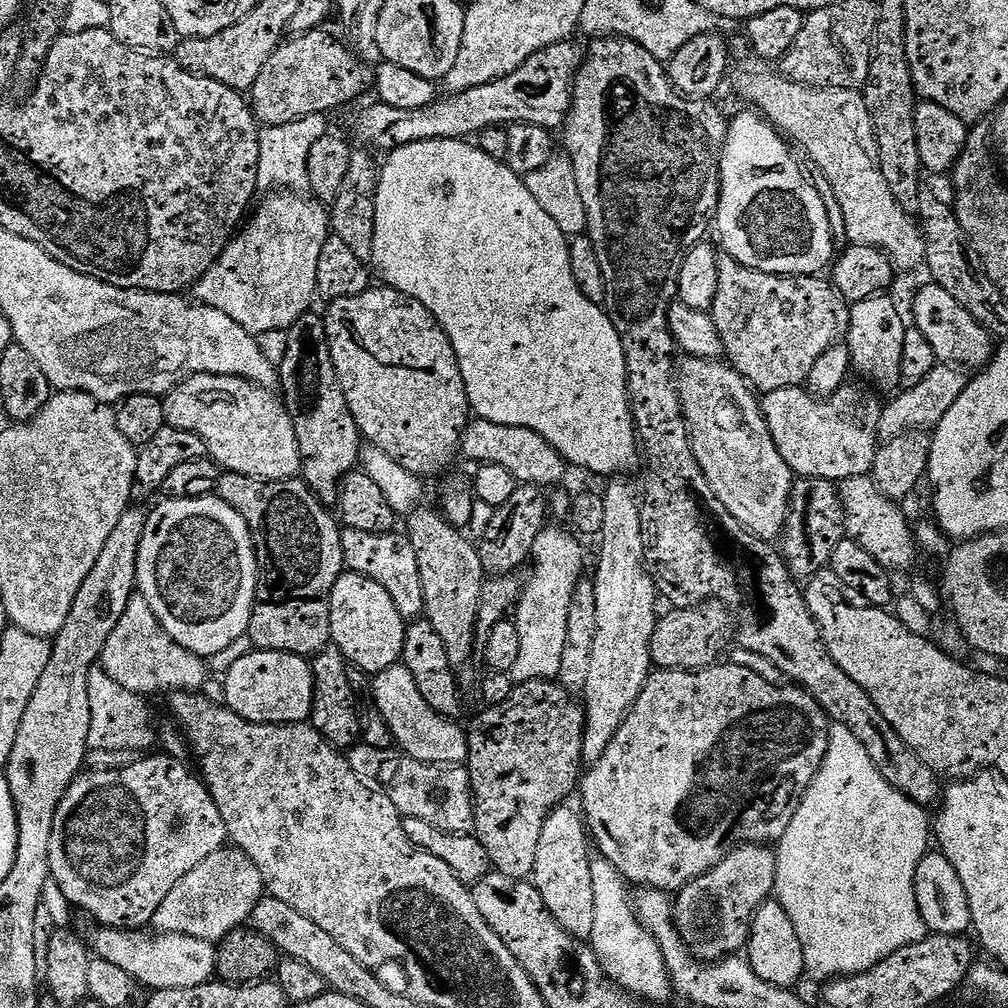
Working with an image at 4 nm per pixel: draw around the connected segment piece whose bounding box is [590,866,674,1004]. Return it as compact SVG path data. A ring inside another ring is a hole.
M611 866L593 867L594 928L590 947L604 969L604 975L637 1001L649 1000L652 1004L664 1004L673 999L672 980L664 966L664 955L656 940L644 931L633 901L628 901L629 885L618 869Z

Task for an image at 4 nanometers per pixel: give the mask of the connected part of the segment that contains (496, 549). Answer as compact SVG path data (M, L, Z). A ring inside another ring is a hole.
M518 486L514 494L510 494L510 502L495 509L493 516L496 517L493 518L488 533L478 541L481 565L489 577L519 573L519 568L531 561L534 542L538 542L538 534L546 527L544 496L545 493L535 486Z

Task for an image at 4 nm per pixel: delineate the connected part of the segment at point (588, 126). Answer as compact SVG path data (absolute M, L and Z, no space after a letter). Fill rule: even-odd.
M600 38L589 46L583 57L580 69L572 83L572 105L568 108L568 119L562 125L564 132L564 148L574 166L574 174L578 182L578 194L596 192L596 168L600 164L600 144L604 144L603 107L604 92L608 92L608 84L612 80L644 80L640 76L640 68L648 68L653 74L665 74L666 68L652 53L646 51L638 40L627 38Z

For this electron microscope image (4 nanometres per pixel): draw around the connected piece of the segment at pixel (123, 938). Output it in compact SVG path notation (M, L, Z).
M97 929L97 934L92 943L95 957L122 968L139 985L146 985L150 990L160 991L162 989L193 989L196 986L209 983L217 973L217 947L208 940L190 938L188 935L156 934L142 930L131 929Z

